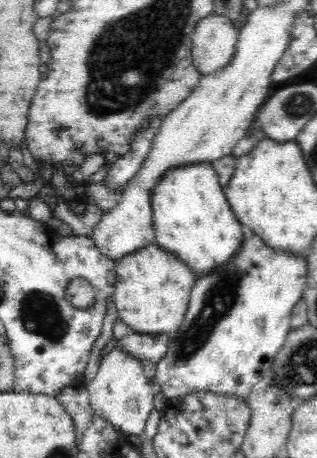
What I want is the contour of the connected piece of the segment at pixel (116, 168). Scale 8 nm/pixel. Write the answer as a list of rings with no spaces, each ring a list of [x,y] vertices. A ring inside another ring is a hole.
[[[165,116],[153,118],[151,126],[147,130],[141,130],[140,135],[136,136],[136,143],[132,145],[132,150],[125,156],[119,156],[116,162],[110,165],[107,176],[102,182],[111,192],[123,188],[137,174],[142,160],[145,160],[146,153],[149,152],[150,141],[153,140],[164,118]]]

